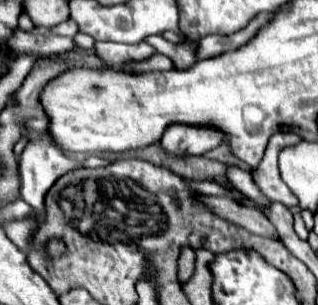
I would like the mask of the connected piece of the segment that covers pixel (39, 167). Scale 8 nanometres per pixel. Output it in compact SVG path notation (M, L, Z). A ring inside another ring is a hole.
M30 133L26 135L28 145L20 155L20 181L22 181L22 189L20 189L20 197L34 209L32 219L38 221L44 215L44 197L50 191L50 187L58 181L58 177L62 177L64 173L68 173L74 167L84 167L84 163L76 163L72 159L68 159L60 149L54 149L54 145L50 145L50 141L46 141L46 133Z

